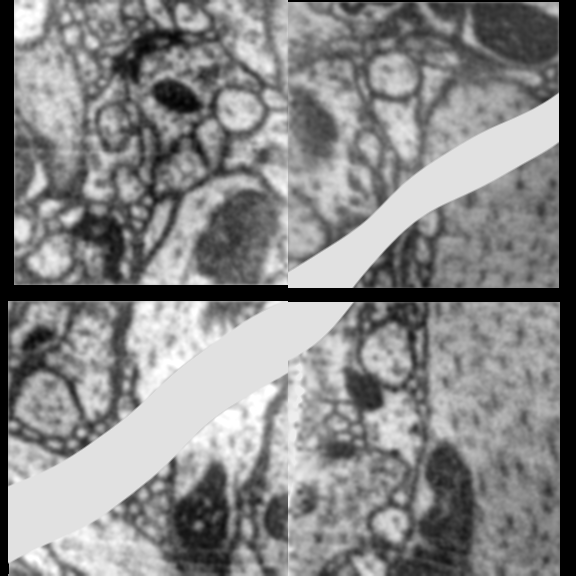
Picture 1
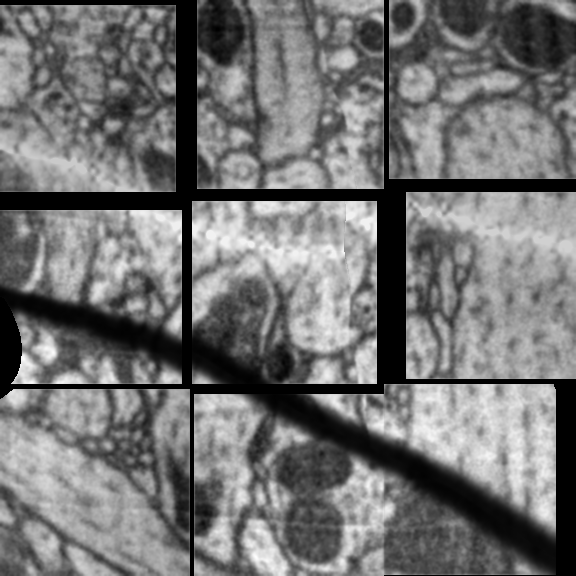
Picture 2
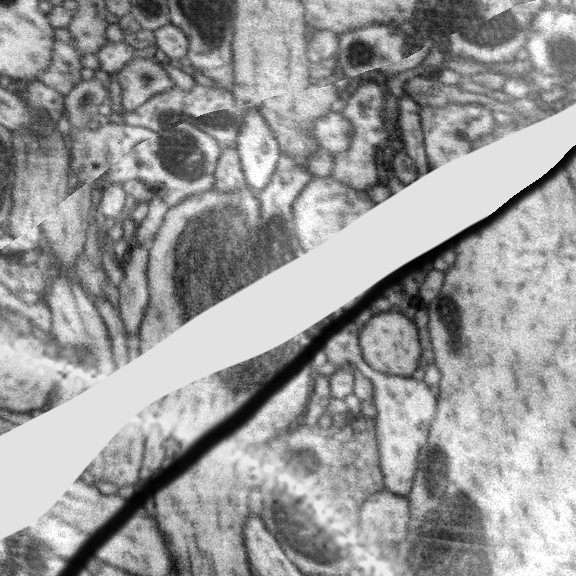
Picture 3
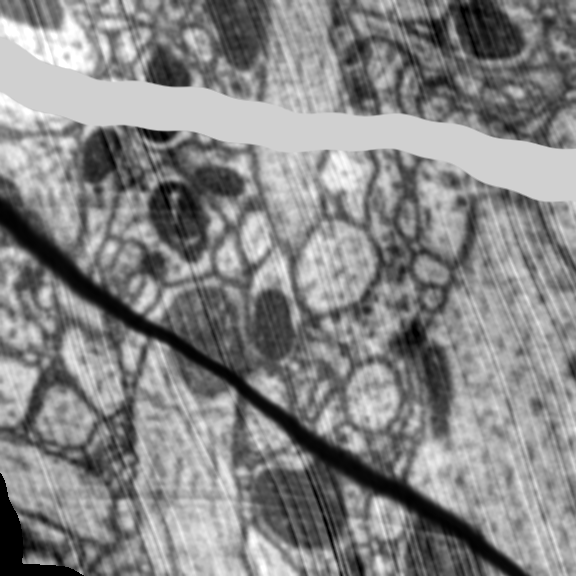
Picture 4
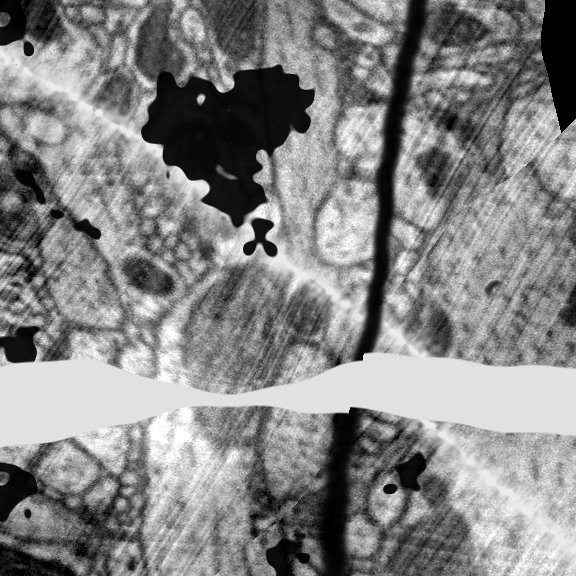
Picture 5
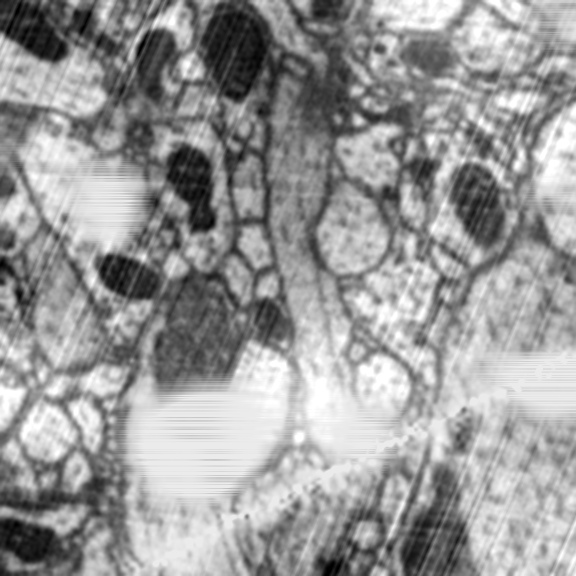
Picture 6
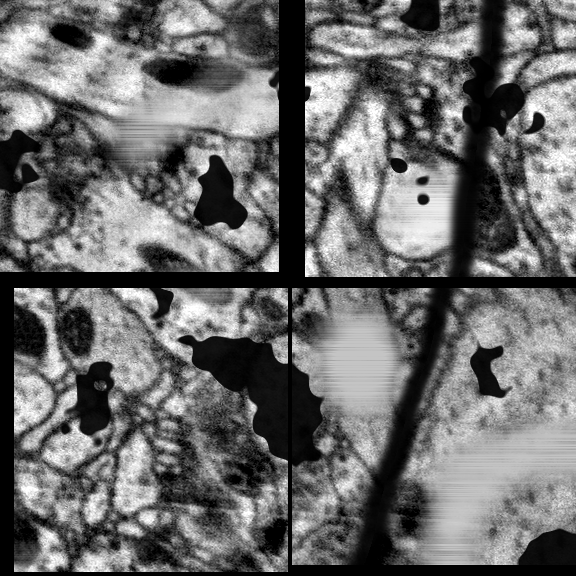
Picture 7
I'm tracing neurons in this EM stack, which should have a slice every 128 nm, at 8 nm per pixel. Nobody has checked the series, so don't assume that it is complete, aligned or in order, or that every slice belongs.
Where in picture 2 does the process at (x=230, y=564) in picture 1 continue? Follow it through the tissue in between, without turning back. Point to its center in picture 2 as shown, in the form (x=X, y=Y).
(x=258, y=542)

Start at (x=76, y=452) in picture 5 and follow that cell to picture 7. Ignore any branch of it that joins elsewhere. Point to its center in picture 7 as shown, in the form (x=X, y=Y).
(x=82, y=439)

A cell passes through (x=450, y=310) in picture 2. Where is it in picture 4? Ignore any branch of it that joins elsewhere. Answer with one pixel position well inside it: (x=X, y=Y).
(x=430, y=271)

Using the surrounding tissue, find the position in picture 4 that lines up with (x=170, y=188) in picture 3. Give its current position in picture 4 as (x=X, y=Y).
(x=166, y=258)

